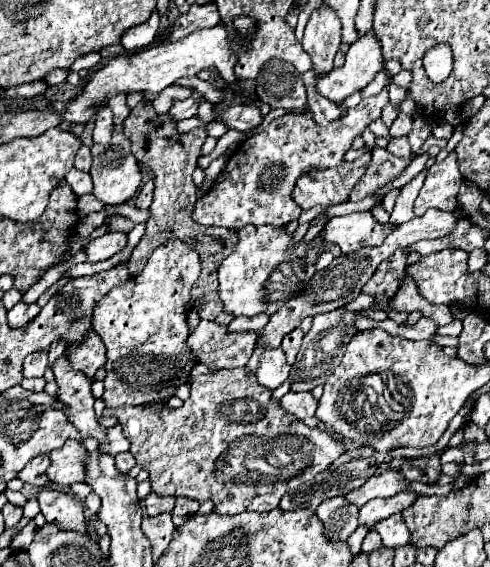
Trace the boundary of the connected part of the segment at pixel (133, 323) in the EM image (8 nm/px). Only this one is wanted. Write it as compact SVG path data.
M171 239L155 249L145 269L137 277L129 277L125 285L111 289L93 307L93 329L107 347L107 363L105 363L107 377L103 381L105 383L103 401L107 403L109 409L117 409L121 405L147 405L147 403L167 401L175 395L175 389L179 385L187 383L191 369L197 365L197 357L193 357L193 353L189 353L189 347L185 345L189 337L187 305L189 305L189 291L197 281L199 271L201 271L199 255L183 241Z

